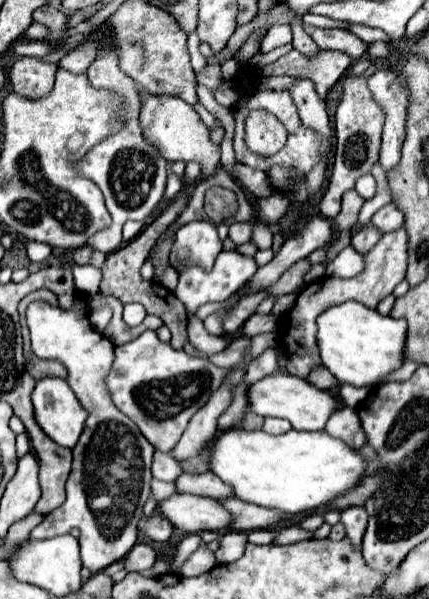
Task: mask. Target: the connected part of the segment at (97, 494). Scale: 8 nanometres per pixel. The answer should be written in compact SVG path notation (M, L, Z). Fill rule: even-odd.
M75 296L75 302L73 302L71 308L51 306L51 304L46 302L32 303L31 306L29 306L29 310L27 310L27 326L29 326L29 330L31 330L31 344L33 344L35 356L41 358L41 360L59 360L59 362L67 368L67 384L73 388L73 392L75 392L75 396L81 400L81 404L89 410L89 418L87 418L87 422L85 422L85 430L83 430L83 434L81 434L77 446L73 448L73 468L71 468L71 474L69 474L69 480L67 480L67 500L63 502L63 506L55 508L53 512L49 512L49 514L45 516L43 524L39 524L39 528L35 528L35 530L31 532L31 538L33 538L33 540L43 540L43 538L67 534L71 528L79 528L79 530L81 530L79 544L81 544L81 560L83 560L83 566L89 568L89 570L95 574L95 572L107 568L109 564L123 560L123 558L127 556L127 552L129 552L129 550L135 546L135 542L137 542L137 524L139 524L139 520L141 520L141 516L143 516L143 506L145 506L145 502L147 502L147 498L149 498L149 494L151 494L151 488L149 488L151 478L153 478L153 476L151 476L151 458L153 458L155 448L141 436L139 428L135 428L135 424L133 424L123 412L119 412L119 410L115 408L115 404L113 404L113 400L111 400L111 394L107 392L105 378L107 378L107 372L111 370L111 364L113 364L113 360L115 360L115 346L111 344L111 340L109 340L107 336L103 336L101 332L97 332L97 330L91 326L91 322L89 322L87 300L85 300L83 296Z

